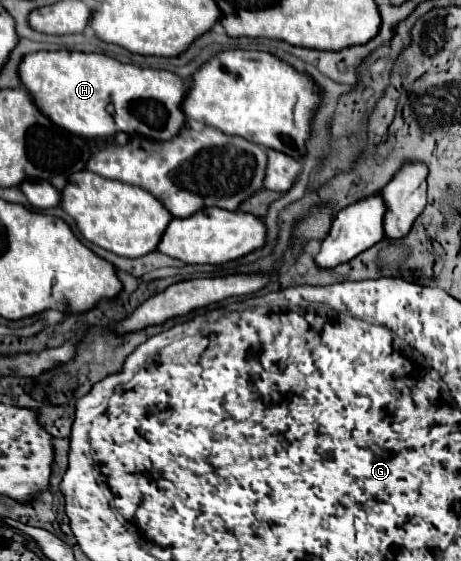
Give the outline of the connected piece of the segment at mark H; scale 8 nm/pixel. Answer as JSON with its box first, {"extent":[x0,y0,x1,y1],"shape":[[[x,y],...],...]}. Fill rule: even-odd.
{"extent":[20,52,188,140],"shape":[[[34,52],[24,56],[20,64],[20,78],[26,90],[34,96],[34,102],[46,112],[46,116],[54,118],[58,126],[74,132],[76,136],[86,138],[110,138],[118,132],[126,134],[142,134],[152,140],[170,140],[176,136],[186,122],[182,112],[182,100],[188,92],[186,82],[168,70],[140,68],[134,64],[122,64],[110,56],[96,52]]]}

